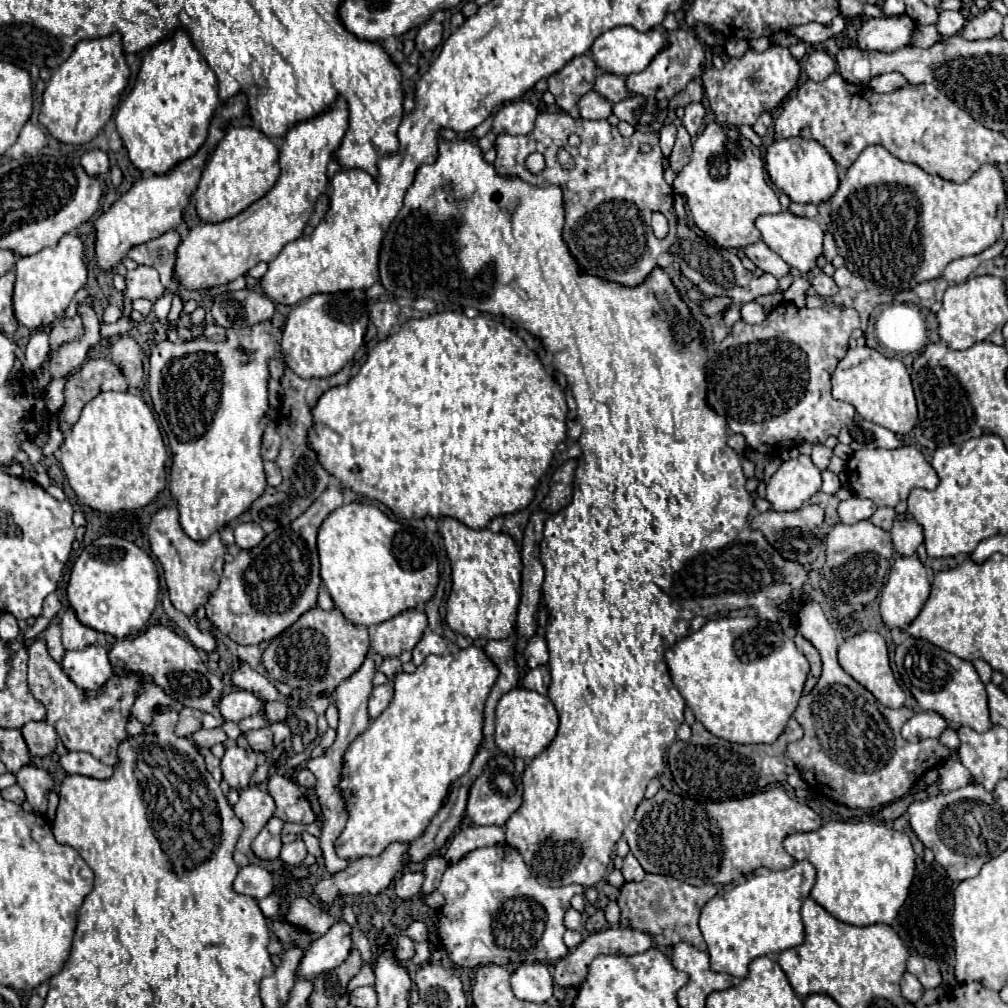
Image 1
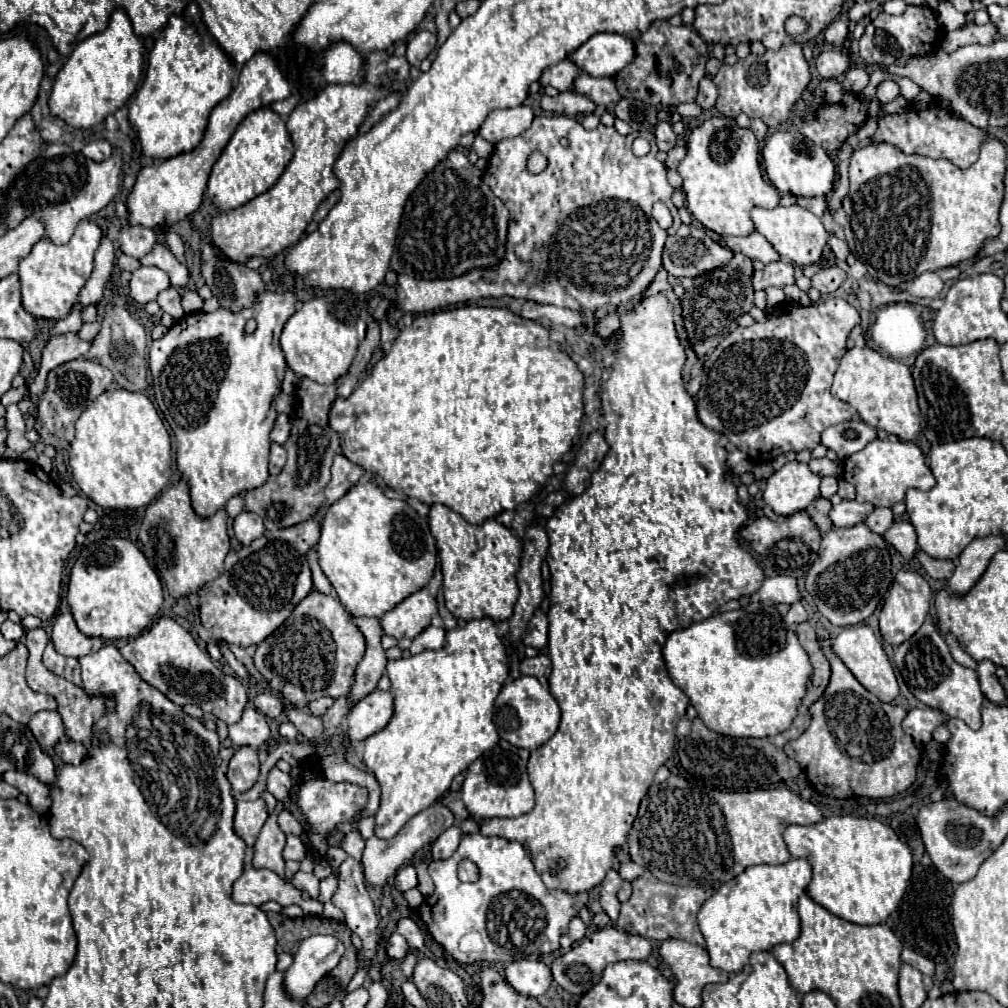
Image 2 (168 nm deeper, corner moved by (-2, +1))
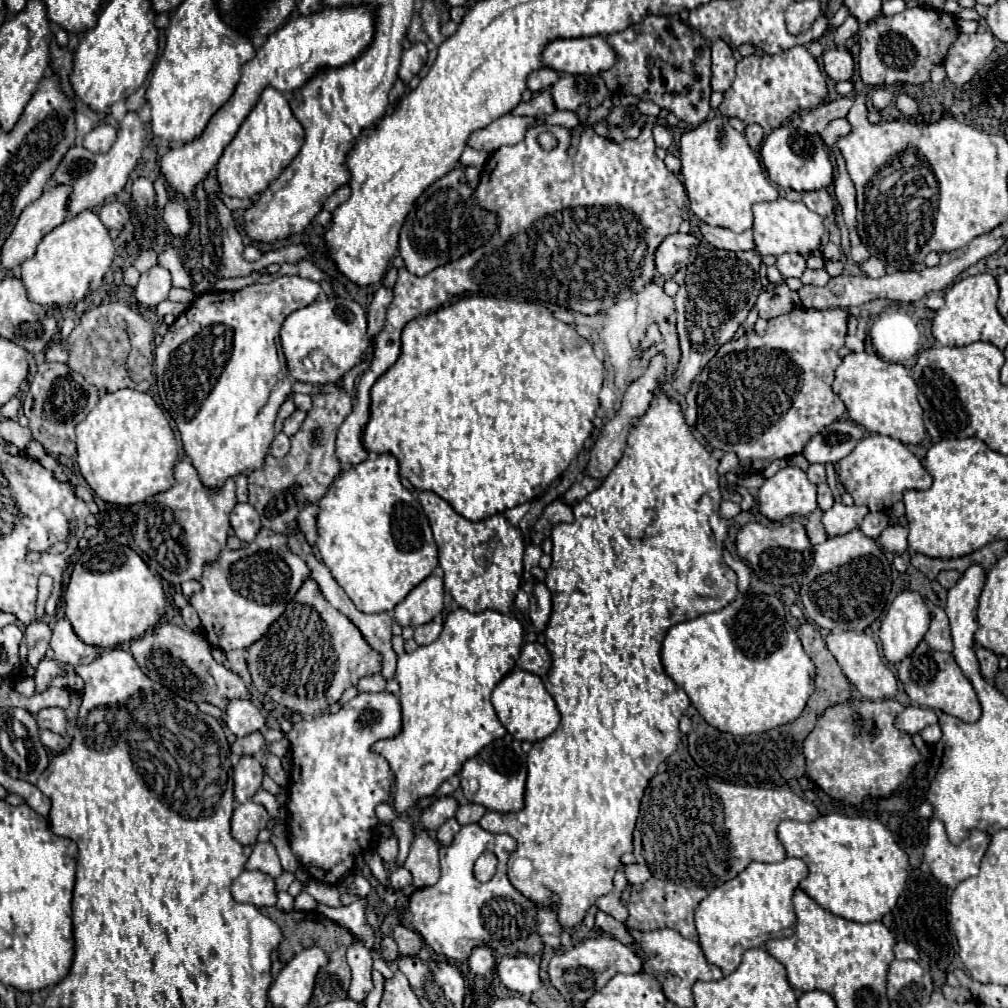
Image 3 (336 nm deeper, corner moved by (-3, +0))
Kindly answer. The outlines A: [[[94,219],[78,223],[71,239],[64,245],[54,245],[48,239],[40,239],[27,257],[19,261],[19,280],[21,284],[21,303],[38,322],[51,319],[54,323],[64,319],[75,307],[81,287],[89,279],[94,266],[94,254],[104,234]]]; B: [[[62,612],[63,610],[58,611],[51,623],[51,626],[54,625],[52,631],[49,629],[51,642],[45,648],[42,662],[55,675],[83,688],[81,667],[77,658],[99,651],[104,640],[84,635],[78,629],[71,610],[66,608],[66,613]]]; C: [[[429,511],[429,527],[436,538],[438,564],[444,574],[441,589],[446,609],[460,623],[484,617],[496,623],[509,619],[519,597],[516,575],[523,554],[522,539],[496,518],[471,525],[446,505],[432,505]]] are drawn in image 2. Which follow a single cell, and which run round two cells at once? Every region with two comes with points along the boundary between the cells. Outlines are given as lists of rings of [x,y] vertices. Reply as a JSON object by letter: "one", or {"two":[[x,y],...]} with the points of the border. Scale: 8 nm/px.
{"A":"one","B":{"two":[[51,641],[58,652],[65,656],[76,658]]},"C":"one"}

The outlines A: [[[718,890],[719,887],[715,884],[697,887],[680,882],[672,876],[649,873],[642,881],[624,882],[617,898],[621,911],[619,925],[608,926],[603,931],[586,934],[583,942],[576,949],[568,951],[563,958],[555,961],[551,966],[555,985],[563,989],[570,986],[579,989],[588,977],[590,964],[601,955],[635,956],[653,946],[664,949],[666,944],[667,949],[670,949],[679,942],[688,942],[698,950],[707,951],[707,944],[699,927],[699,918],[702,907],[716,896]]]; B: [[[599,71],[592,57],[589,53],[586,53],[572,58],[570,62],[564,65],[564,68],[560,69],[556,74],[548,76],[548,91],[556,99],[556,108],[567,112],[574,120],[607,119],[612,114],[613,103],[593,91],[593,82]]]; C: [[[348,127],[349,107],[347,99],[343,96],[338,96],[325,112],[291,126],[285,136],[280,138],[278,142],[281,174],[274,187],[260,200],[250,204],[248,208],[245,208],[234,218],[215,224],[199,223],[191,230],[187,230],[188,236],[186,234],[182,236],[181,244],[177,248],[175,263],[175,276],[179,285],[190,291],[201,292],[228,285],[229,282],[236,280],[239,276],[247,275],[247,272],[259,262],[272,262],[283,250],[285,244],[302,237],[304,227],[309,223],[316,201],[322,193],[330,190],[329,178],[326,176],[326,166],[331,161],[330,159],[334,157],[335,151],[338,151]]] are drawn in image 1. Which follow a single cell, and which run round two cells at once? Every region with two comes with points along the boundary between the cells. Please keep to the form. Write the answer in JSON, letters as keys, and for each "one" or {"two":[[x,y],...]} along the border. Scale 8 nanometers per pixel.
{"A":{"two":[[618,926],[632,927],[644,931],[652,939],[654,945]]},"B":{"two":[[592,91],[586,91],[577,100],[577,109],[581,118]]},"C":"one"}

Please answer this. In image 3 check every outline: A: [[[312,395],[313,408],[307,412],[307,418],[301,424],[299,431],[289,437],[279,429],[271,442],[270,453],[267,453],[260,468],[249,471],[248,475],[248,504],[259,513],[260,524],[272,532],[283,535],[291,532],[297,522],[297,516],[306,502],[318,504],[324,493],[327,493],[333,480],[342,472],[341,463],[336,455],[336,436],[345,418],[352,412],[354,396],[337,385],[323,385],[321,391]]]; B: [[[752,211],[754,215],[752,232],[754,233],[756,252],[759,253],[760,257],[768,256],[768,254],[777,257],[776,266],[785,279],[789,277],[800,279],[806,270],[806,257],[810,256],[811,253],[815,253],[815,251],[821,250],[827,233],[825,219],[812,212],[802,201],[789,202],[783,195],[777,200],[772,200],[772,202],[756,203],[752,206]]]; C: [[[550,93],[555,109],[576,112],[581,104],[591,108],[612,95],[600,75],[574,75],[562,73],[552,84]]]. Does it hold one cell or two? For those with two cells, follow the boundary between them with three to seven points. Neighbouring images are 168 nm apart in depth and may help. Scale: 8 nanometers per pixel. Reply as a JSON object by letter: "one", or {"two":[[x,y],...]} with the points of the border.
{"A":{"two":[[290,437],[289,449],[285,455],[276,457],[270,453]]},"B":{"two":[[777,257],[781,253],[786,252],[801,253],[805,257]]},"C":"one"}

